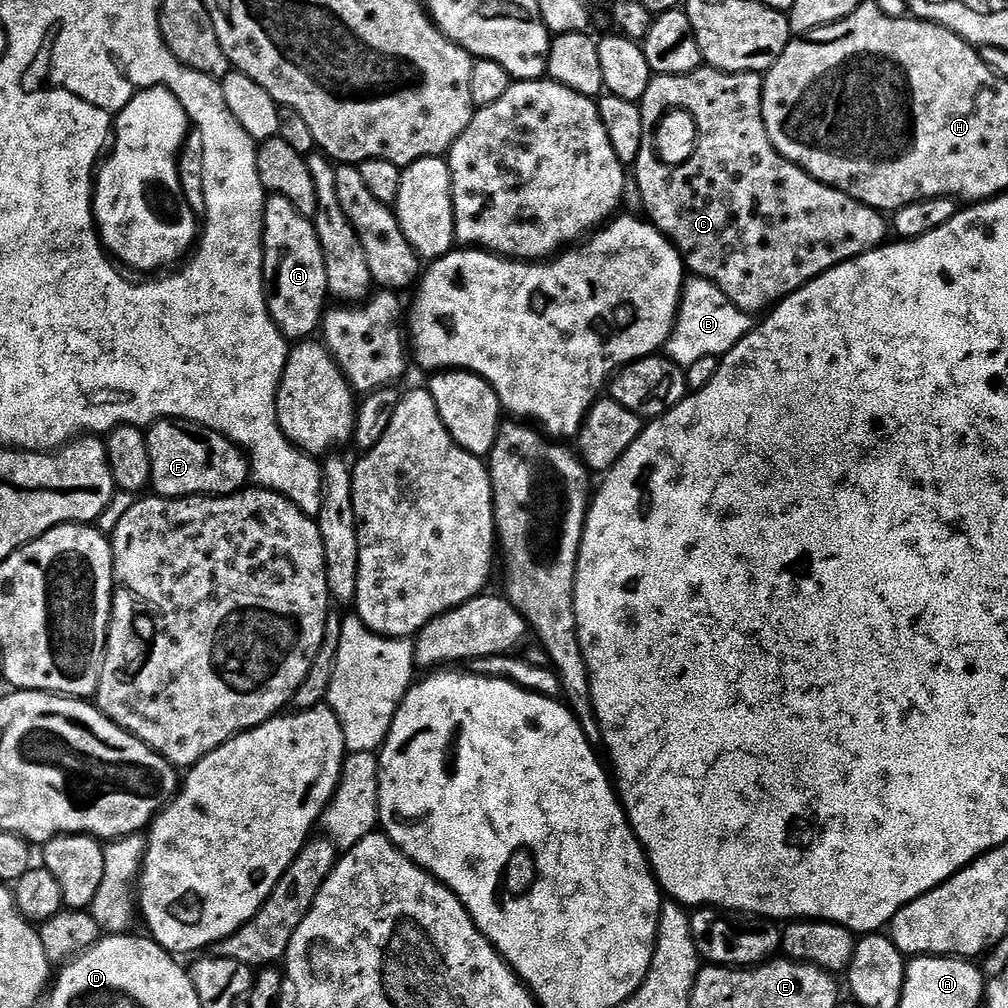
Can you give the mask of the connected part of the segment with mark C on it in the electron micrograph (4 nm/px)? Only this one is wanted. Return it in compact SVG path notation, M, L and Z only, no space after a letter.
M701 66L695 68L693 72L687 72L685 76L653 75L640 104L644 137L634 165L636 188L640 191L640 200L644 203L645 210L648 211L647 219L667 240L672 241L672 245L684 260L685 269L693 277L703 278L714 284L718 290L722 290L724 297L735 308L749 314L757 314L756 312L760 311L763 313L769 306L797 292L822 273L844 264L847 260L853 260L856 256L861 256L863 252L881 247L890 236L889 221L876 209L850 198L850 194L842 190L831 188L830 185L816 180L810 174L806 174L800 165L784 157L783 151L768 139L768 131L764 129L764 120L760 117L761 99L762 76L759 72L719 72L716 68Z

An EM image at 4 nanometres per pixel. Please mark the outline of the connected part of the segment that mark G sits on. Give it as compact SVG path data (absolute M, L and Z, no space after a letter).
M269 195L264 205L264 217L262 219L262 232L266 237L266 252L272 255L270 262L270 295L267 297L268 315L276 324L276 329L289 341L300 342L312 332L312 327L317 327L318 317L325 311L324 299L329 299L328 279L326 278L326 266L324 255L320 249L316 224L309 217L297 212L294 205L286 202L286 198Z

